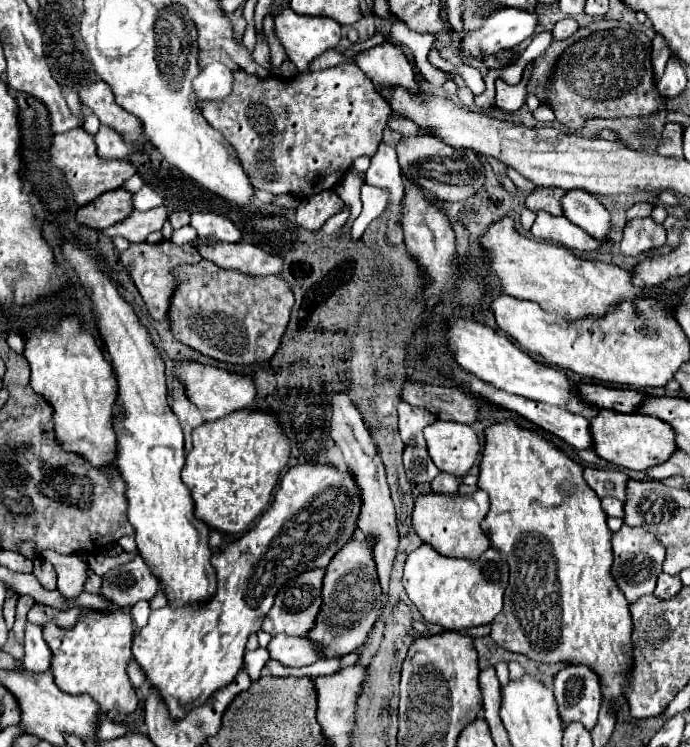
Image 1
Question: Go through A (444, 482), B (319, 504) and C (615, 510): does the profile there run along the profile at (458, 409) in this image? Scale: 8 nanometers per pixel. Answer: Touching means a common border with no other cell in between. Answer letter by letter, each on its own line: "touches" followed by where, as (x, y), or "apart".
A: apart
B: apart
C: apart

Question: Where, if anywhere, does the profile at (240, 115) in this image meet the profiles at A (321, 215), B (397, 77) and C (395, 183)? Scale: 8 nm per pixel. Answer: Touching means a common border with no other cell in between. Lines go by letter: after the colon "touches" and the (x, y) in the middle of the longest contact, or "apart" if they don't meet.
A: touches (318, 192)
B: touches (365, 75)
C: touches (376, 149)

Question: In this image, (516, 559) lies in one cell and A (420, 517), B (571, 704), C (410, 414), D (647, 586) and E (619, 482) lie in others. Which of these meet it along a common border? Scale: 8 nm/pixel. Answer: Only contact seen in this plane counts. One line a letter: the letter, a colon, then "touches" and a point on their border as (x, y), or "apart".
A: touches (489, 501)
B: touches (592, 671)
C: apart
D: touches (612, 574)
E: touches (589, 485)

